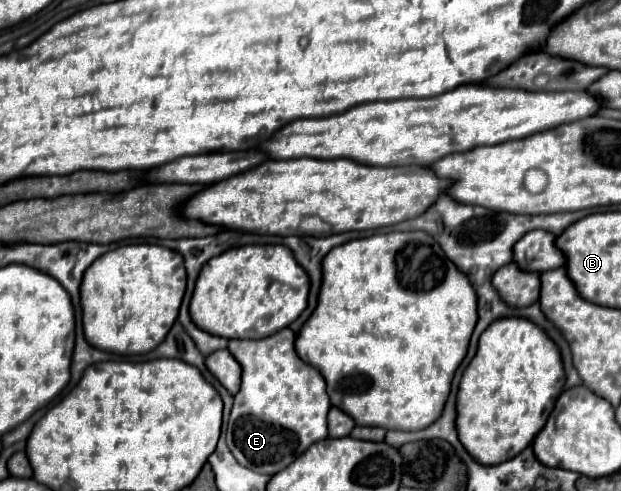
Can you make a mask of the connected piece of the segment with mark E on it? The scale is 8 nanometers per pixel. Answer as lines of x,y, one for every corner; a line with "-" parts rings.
282,329
264,339
232,339
230,353
242,365
242,387
234,397
226,443
240,465
276,475
300,457
312,443
326,439
330,399
322,375
296,355
296,335

